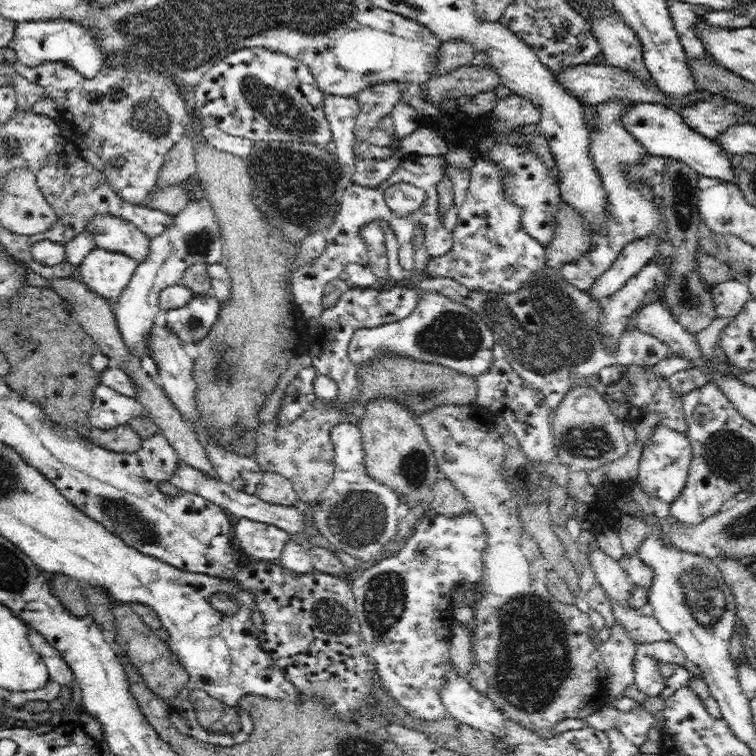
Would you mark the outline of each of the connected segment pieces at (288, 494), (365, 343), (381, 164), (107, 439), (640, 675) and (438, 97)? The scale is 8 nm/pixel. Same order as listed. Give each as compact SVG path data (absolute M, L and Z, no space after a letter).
M263 471L263 476L257 484L255 495L264 502L293 505L298 500L292 482L284 475Z
M422 292L416 308L406 318L374 329L356 330L347 353L358 366L371 361L384 351L392 351L400 357L433 362L462 374L478 376L490 370L494 360L494 346L493 333L476 312L468 306L453 302L444 294Z
M400 149L385 160L357 158L355 156L352 182L363 187L377 187L386 182L405 156L406 154Z
M128 423L108 430L91 427L88 437L95 445L118 453L133 453L140 450L144 441Z
M672 640L637 645L632 661L636 687L646 696L658 696L665 687L660 664L684 666L685 661L685 654Z
M490 65L479 68L478 66L462 66L458 70L452 70L450 74L442 74L442 76L433 76L430 80L420 84L419 88L426 91L426 100L430 100L432 104L437 106L446 98L458 99L462 95L474 96L482 91L494 90L501 83L499 73Z

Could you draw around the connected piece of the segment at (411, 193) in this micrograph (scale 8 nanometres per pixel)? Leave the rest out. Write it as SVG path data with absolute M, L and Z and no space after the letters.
M405 181L389 185L384 191L384 202L400 217L408 216L422 207L426 198L425 190Z

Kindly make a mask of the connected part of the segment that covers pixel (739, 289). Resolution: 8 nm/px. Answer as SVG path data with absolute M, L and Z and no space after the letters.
M730 279L711 286L709 289L714 298L718 318L733 318L752 298L746 280Z

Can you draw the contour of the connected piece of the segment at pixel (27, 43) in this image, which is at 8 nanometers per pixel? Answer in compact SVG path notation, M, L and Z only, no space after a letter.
M48 19L41 21L17 22L14 28L14 36L11 47L17 54L17 60L26 67L36 67L43 62L62 61L72 69L76 70L84 78L94 78L104 66L106 56L102 53L100 39L93 30L66 19Z

